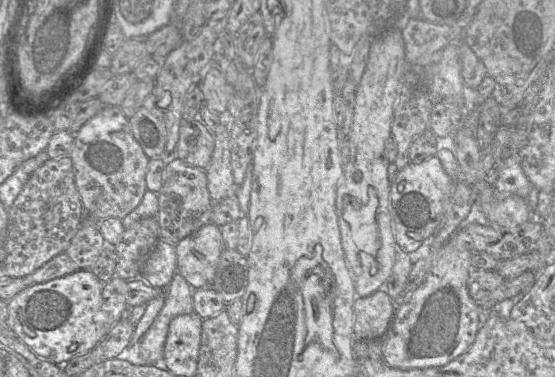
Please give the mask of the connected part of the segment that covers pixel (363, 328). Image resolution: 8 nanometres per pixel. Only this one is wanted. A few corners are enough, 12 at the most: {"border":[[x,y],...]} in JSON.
{"border":[[378,290],[357,297],[355,337],[381,339],[395,301]]}

